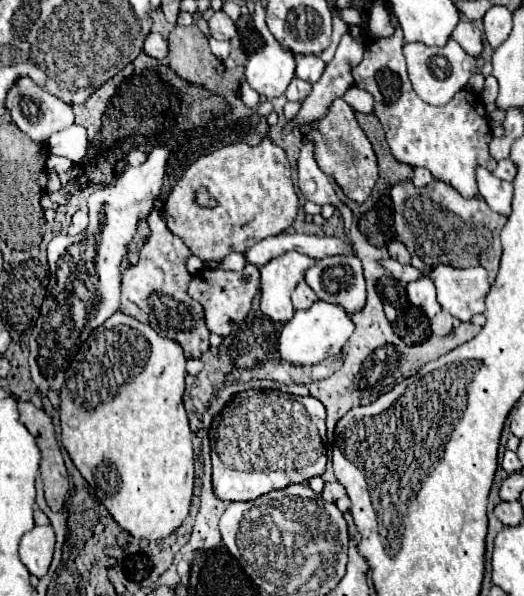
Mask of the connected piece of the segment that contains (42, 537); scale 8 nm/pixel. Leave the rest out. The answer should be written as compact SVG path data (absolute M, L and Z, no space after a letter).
M34 526L22 536L20 560L28 572L36 578L46 576L54 554L54 530L52 526Z

